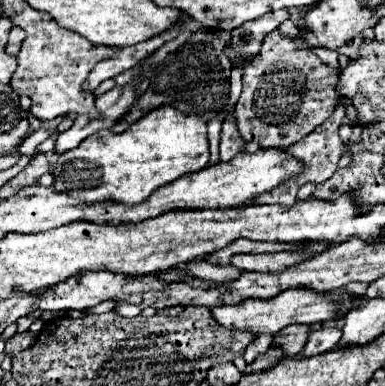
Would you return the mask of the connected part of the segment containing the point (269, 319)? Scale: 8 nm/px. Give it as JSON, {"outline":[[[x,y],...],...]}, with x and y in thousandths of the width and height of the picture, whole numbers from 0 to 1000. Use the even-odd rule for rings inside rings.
{"outline":[[[751,746],[709,772],[694,777],[642,777],[616,793],[564,793],[548,803],[553,824],[595,850],[595,855],[636,855],[657,865],[719,865],[730,850],[761,834],[787,834],[787,839],[818,839],[839,829],[865,829],[881,819],[881,782],[865,782],[849,772],[849,762],[808,751],[808,746]]]}

